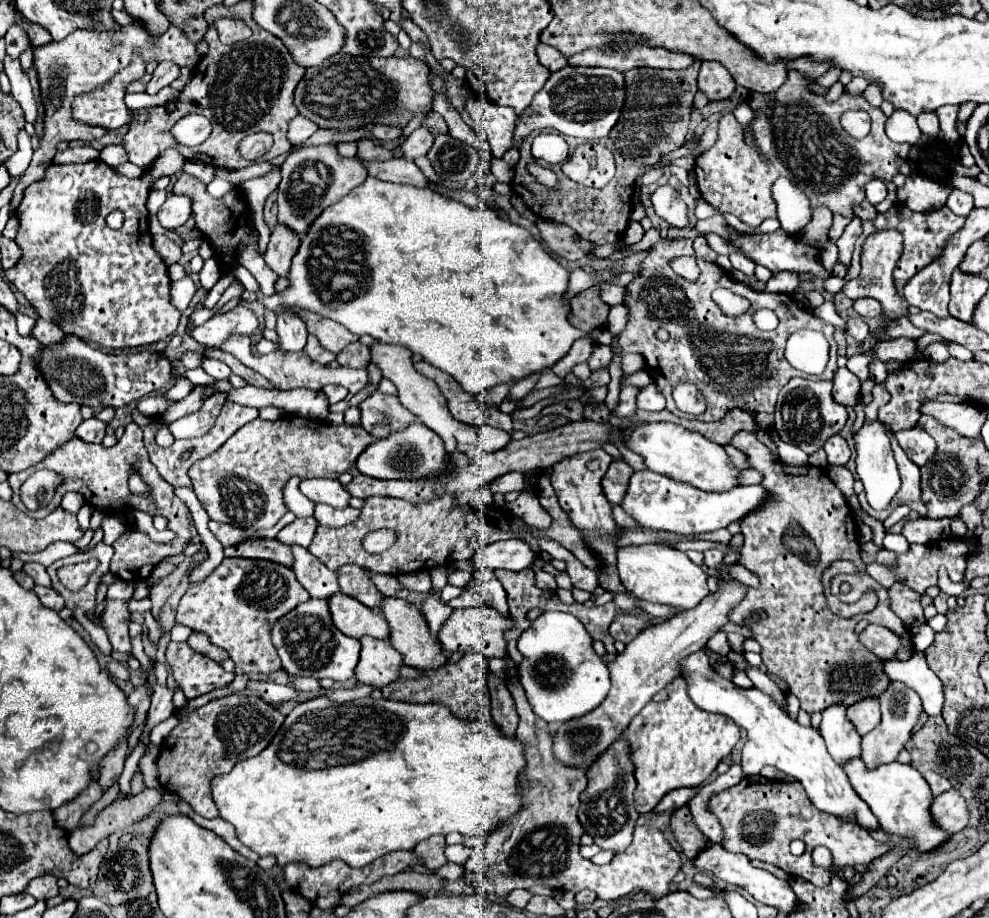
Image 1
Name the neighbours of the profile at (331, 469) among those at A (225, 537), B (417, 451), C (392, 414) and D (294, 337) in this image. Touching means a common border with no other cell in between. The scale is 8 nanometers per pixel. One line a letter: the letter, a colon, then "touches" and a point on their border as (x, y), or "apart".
A: touches (249, 528)
B: touches (362, 451)
C: touches (366, 431)
D: apart

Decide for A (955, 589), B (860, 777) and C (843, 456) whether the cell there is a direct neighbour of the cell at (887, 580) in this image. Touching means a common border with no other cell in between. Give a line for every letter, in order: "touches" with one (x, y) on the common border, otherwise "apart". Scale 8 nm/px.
A: touches (953, 581)
B: apart
C: apart

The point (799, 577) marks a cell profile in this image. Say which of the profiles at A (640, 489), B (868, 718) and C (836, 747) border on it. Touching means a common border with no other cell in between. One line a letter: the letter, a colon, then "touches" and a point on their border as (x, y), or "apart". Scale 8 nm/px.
A: touches (752, 514)
B: touches (863, 700)
C: touches (834, 705)

